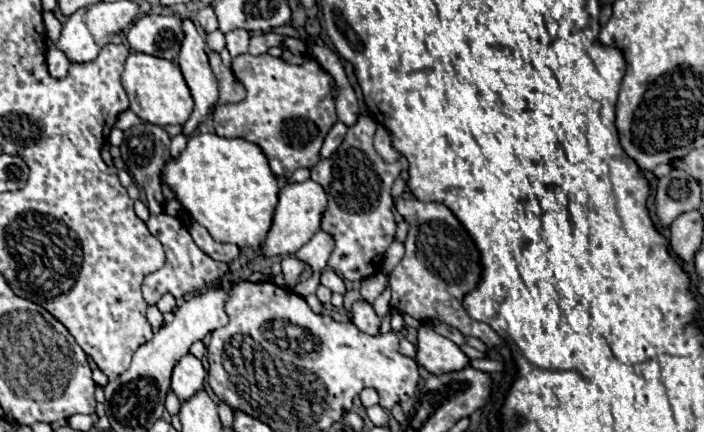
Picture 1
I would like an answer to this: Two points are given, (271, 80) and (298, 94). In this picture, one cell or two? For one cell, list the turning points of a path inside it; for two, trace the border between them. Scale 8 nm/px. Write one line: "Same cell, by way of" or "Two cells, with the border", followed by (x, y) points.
Same cell, by way of (271, 81)

